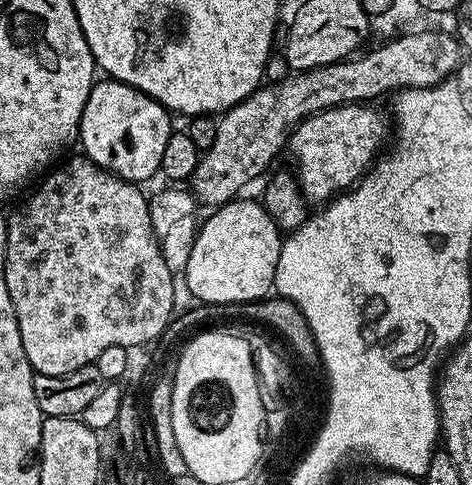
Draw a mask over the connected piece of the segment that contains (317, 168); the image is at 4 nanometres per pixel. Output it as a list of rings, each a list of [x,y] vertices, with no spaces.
[[[351,102],[347,106],[320,110],[310,118],[304,118],[289,135],[287,150],[293,153],[292,165],[306,203],[325,204],[348,191],[364,178],[365,171],[382,153],[385,137],[391,134],[391,122],[373,106],[376,105]]]

